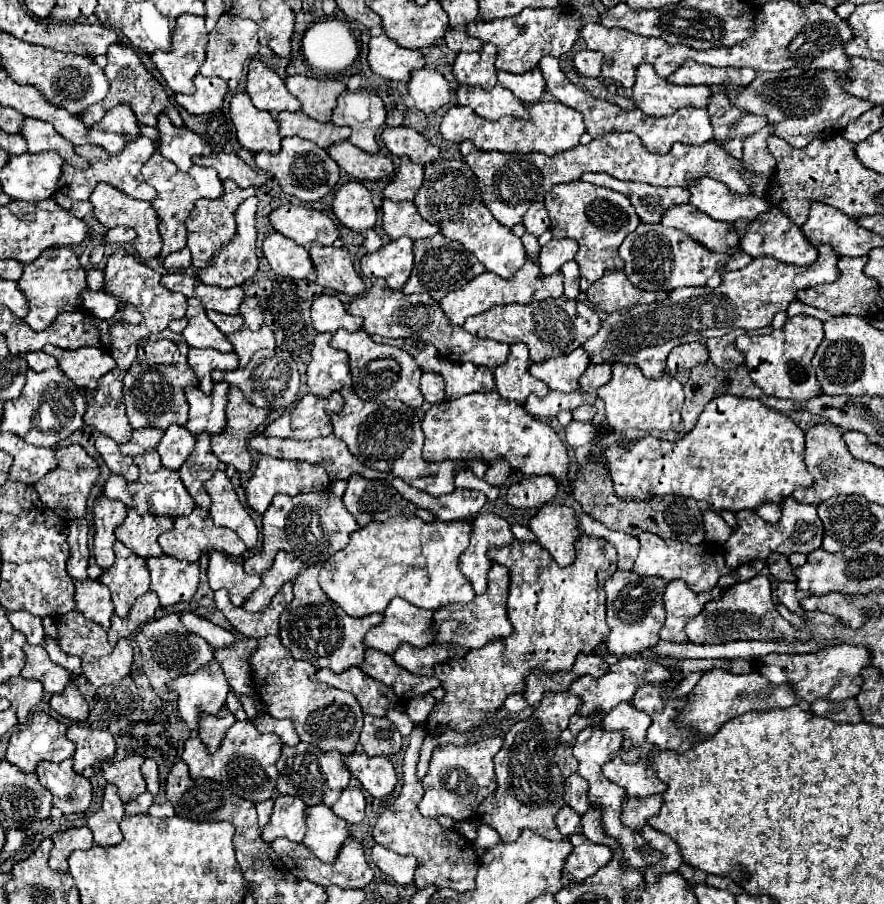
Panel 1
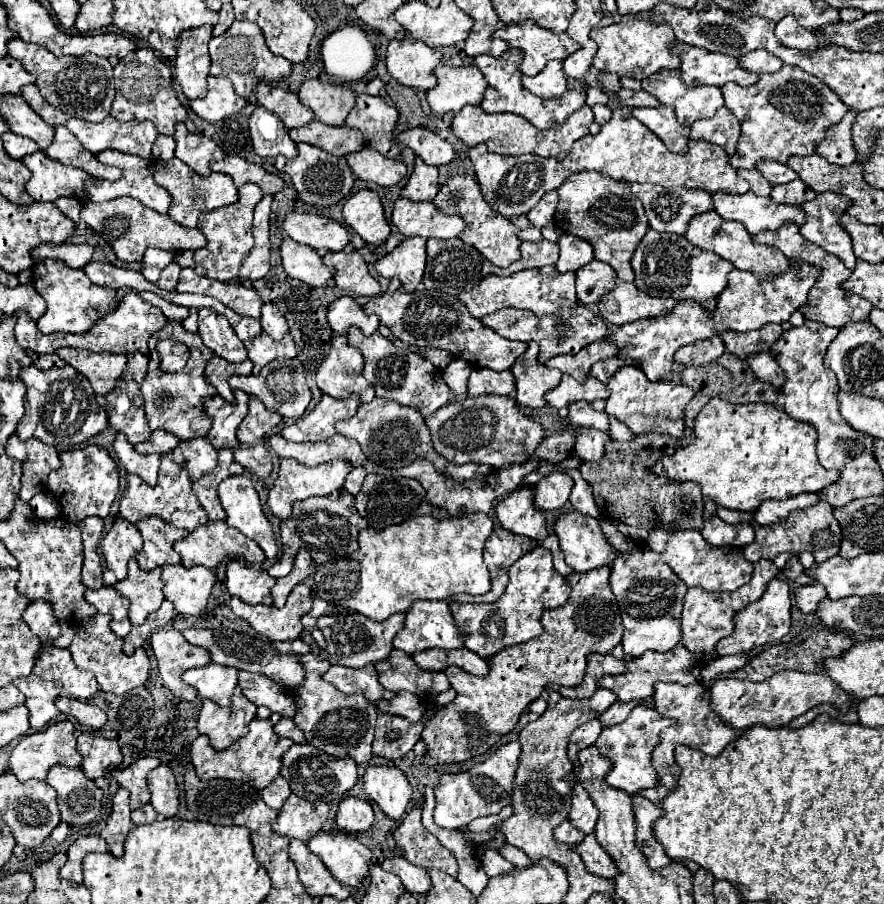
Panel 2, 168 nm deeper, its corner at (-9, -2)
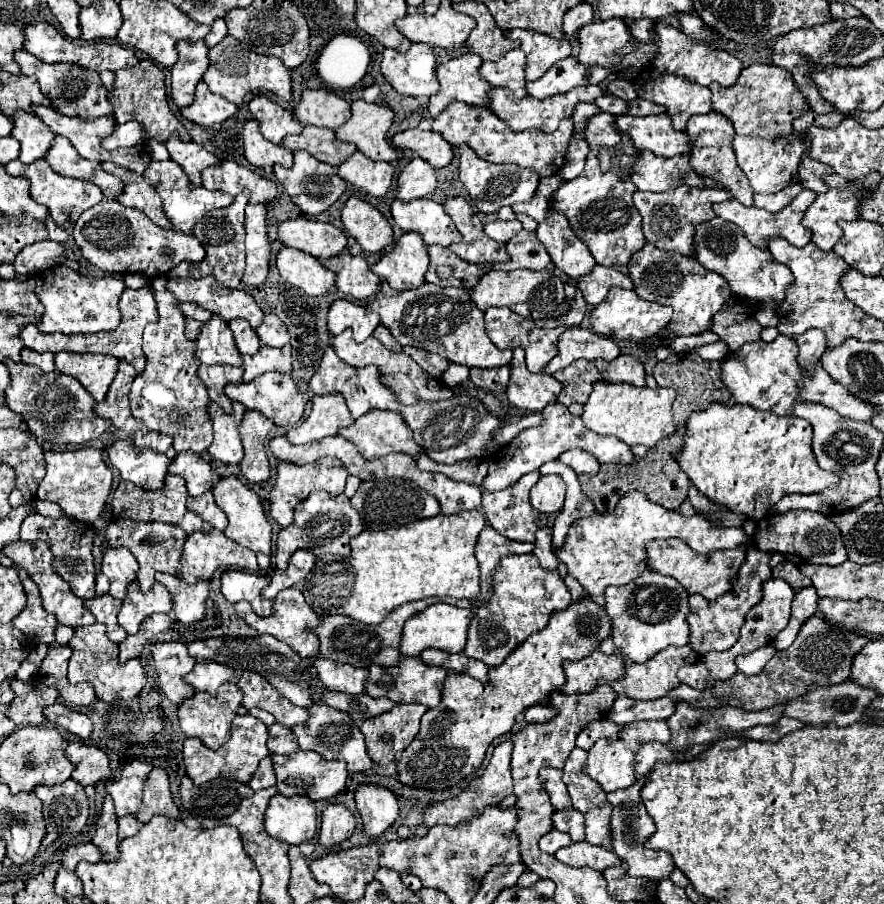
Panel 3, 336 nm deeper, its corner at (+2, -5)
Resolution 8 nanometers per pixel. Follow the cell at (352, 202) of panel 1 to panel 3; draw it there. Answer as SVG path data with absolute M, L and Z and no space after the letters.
M351 196L345 202L341 210L341 222L365 252L381 252L387 244L393 242L393 230L389 222L377 208L361 198Z

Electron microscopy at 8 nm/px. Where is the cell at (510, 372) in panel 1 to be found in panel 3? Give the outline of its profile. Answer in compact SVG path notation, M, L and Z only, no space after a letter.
M515 348L513 352L515 354L509 364L511 380L507 386L507 398L517 408L539 412L557 398L561 392L561 382L547 374L529 372L525 366L525 352L521 348Z

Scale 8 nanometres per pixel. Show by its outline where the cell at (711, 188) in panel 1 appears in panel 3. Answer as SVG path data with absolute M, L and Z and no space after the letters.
M803 190L803 192L793 200L793 204L789 204L785 210L775 212L775 214L771 214L771 212L767 212L767 210L761 210L761 208L755 208L755 206L743 206L741 202L737 202L737 200L733 198L733 200L715 204L715 206L713 206L713 212L715 212L715 216L737 224L737 226L745 232L745 238L747 238L753 246L767 248L765 240L767 240L769 236L781 236L781 238L785 238L787 242L791 242L793 246L805 246L807 242L811 242L811 232L809 232L807 228L803 228L801 218L803 218L803 212L807 210L809 202L813 202L813 198L817 198L817 194L813 194L811 190Z

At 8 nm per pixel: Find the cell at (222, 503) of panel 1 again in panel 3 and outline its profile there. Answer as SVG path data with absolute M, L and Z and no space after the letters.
M229 476L229 478L221 478L217 482L217 486L213 488L213 496L217 506L227 514L229 518L229 526L225 528L225 536L231 538L233 542L253 550L257 554L257 562L261 570L269 568L269 558L271 558L271 524L267 522L265 514L263 514L263 506L259 496L247 488L237 476Z

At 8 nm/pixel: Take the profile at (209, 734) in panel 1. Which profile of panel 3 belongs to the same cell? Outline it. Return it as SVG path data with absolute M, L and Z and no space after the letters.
M233 682L221 686L217 698L209 698L209 694L195 694L179 706L179 724L185 736L199 738L207 748L217 750L229 738L229 728L233 718L237 716L237 708L241 706L241 692L237 692Z

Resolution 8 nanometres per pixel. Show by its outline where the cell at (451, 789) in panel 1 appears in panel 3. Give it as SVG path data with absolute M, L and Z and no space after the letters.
M505 740L501 744L495 746L493 754L491 754L491 760L489 760L489 766L485 768L485 774L473 778L473 784L463 790L457 798L449 798L449 800L443 800L443 802L431 802L425 810L423 810L423 824L427 828L433 828L437 824L447 824L447 826L459 826L461 822L465 820L471 820L479 814L483 814L483 810L487 806L497 806L505 796L509 796L513 792L513 780L511 780L511 748L513 742L511 740Z

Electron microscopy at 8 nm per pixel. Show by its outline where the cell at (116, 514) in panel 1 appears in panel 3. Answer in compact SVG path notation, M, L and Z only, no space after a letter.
M105 548L101 560L101 572L109 578L111 588L109 594L117 600L125 600L129 582L135 580L137 574L137 560L127 548Z

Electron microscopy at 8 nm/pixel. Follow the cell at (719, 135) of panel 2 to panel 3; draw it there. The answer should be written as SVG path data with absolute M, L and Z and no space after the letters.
M711 110L707 114L697 114L697 116L689 118L685 132L689 134L689 140L693 144L691 166L697 172L703 172L703 174L715 178L717 182L727 186L727 190L733 194L733 198L737 198L745 206L751 206L753 204L753 188L749 186L749 180L745 178L745 174L741 172L741 168L735 162L735 154L733 154L735 130L733 130L733 124L729 122L729 118L725 118L723 114L719 114L715 110Z

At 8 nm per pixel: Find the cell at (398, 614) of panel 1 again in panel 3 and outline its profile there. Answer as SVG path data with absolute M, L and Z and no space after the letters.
M433 604L425 608L419 614L413 614L405 626L403 626L403 636L399 642L399 650L403 656L419 656L427 648L437 648L443 652L461 652L467 642L467 626L473 618L473 610L465 608L455 608L449 604Z

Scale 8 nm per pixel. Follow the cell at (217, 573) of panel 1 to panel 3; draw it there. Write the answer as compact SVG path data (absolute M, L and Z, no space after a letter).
M227 570L221 574L221 592L229 602L251 602L253 610L259 616L269 616L271 606L263 606L261 590L269 584L269 576L265 574L249 574L241 570Z

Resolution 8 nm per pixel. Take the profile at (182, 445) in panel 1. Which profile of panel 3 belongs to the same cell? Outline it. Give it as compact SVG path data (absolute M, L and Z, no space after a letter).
M181 452L169 462L169 474L177 474L185 480L189 496L201 496L211 488L211 462L197 452Z

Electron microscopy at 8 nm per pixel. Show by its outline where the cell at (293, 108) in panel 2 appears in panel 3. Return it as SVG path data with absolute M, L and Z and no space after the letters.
M259 94L249 102L249 112L255 120L259 120L261 134L275 144L281 144L283 136L301 134L303 130L303 126L293 118L291 110L279 106L265 94Z

